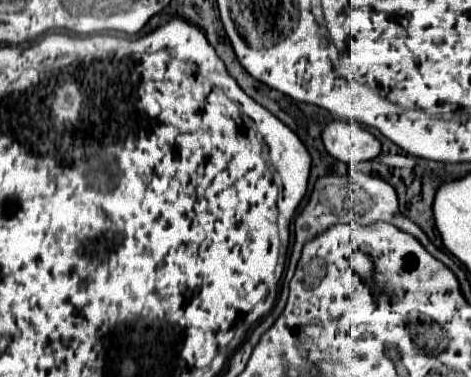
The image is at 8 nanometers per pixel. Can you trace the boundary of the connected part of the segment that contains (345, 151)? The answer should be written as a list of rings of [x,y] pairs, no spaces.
[[[348,120],[330,122],[322,132],[322,140],[330,156],[346,164],[368,162],[382,152],[382,144],[376,136]]]

